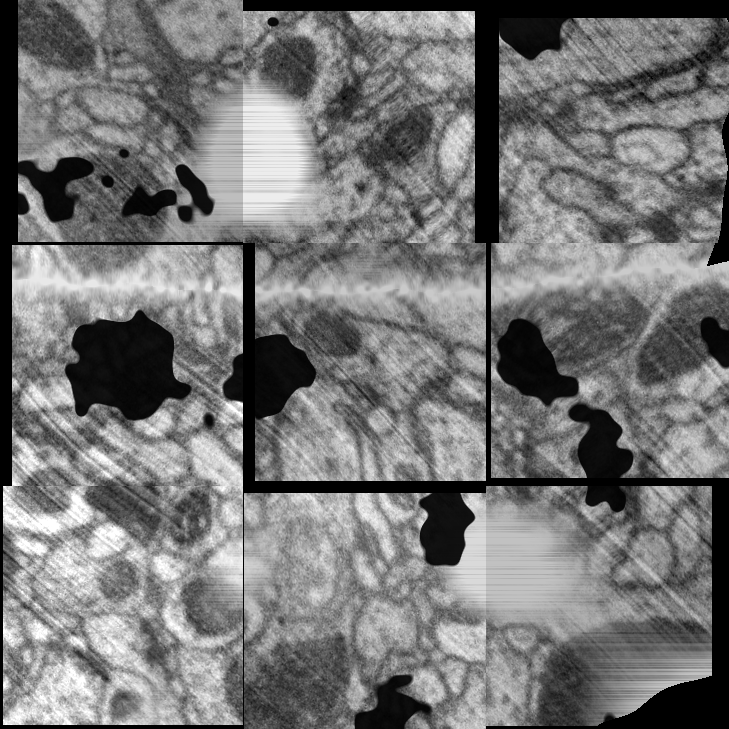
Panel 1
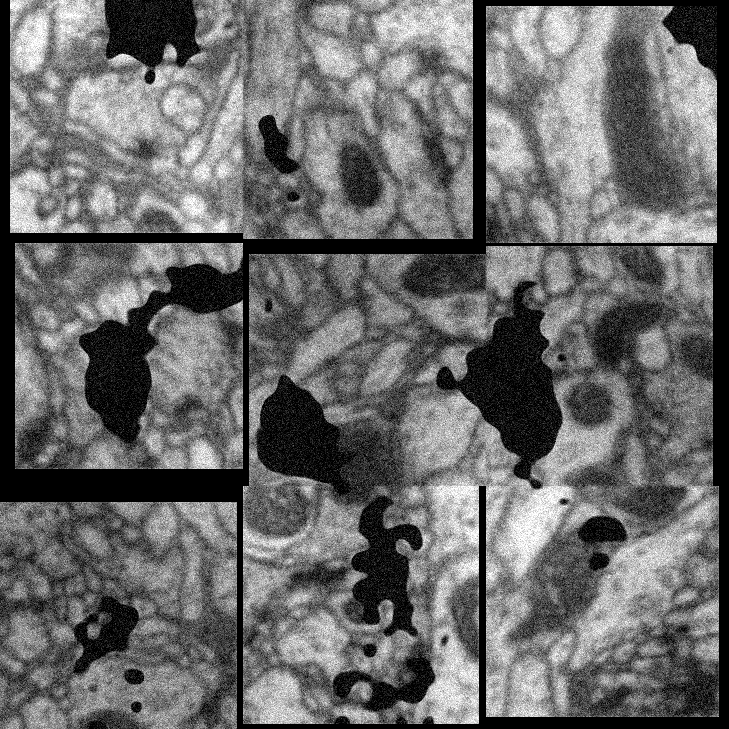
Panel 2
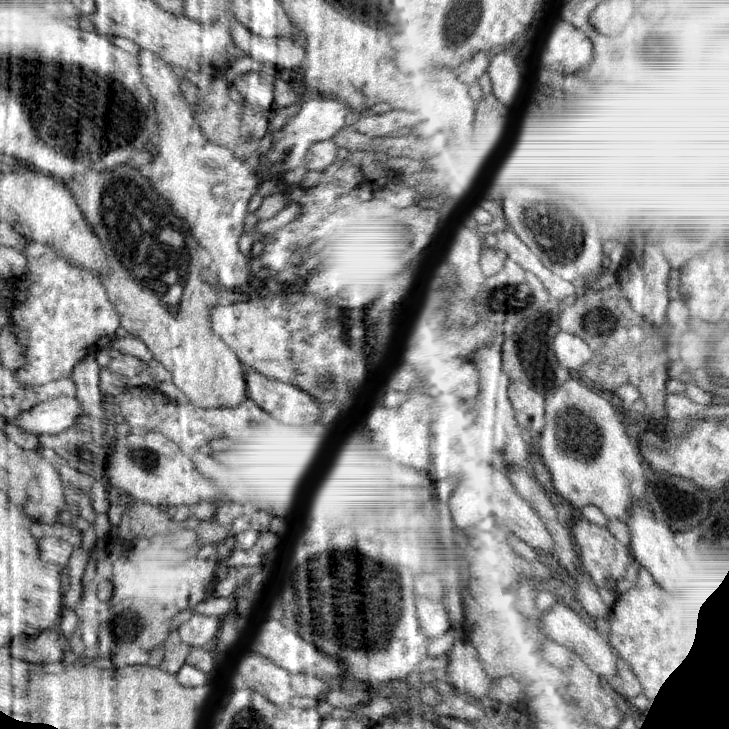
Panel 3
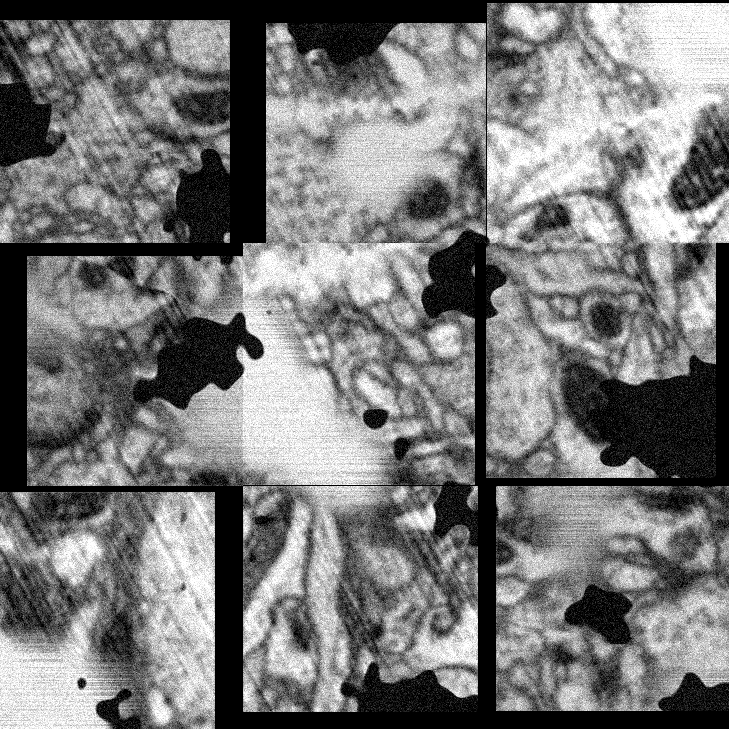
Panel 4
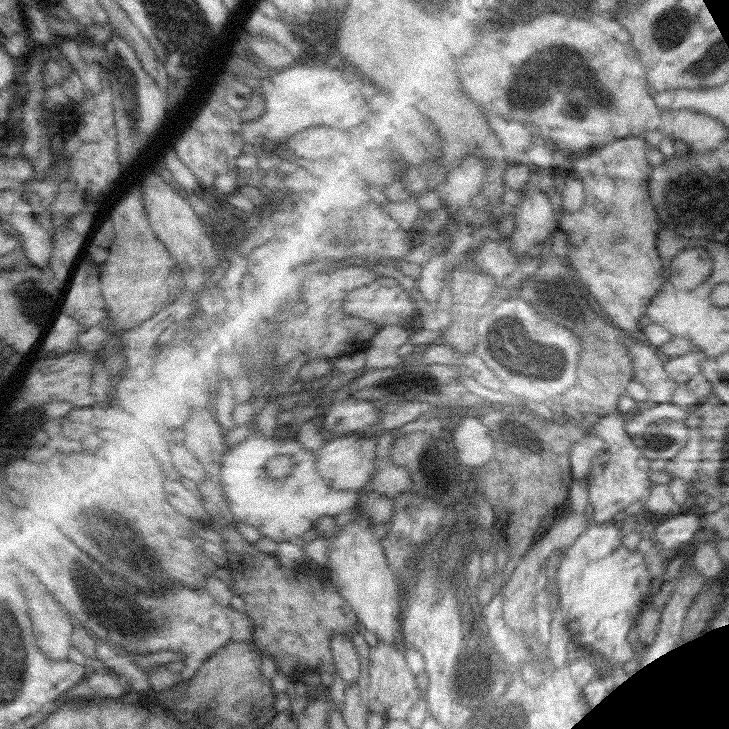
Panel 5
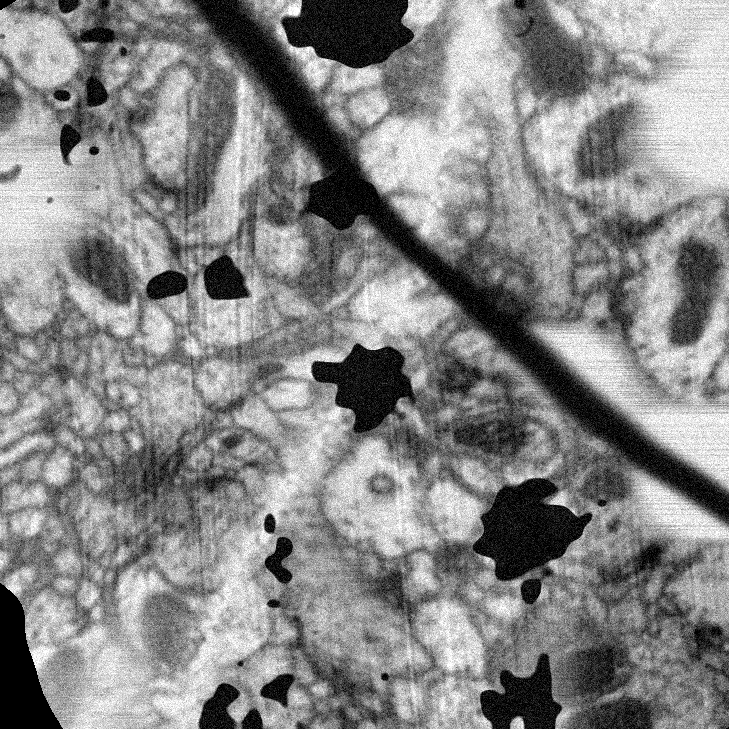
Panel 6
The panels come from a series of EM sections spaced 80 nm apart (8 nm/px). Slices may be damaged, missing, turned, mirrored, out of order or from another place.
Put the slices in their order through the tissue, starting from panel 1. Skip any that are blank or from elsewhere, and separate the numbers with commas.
1, 3, 2, 5, 6, 4

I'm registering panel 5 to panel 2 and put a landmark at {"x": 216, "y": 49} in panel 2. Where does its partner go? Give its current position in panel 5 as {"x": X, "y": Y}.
{"x": 385, "y": 244}

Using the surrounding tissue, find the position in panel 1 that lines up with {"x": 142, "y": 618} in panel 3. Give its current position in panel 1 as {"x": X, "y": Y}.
{"x": 282, "y": 76}

